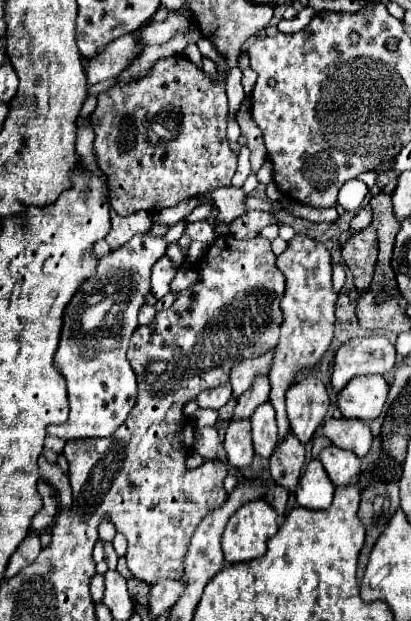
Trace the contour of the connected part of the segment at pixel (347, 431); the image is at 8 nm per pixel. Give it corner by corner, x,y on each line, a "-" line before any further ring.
331,418
323,424
323,436
329,438
335,446
355,452
359,458
367,454
371,446
371,430
363,420
351,418

